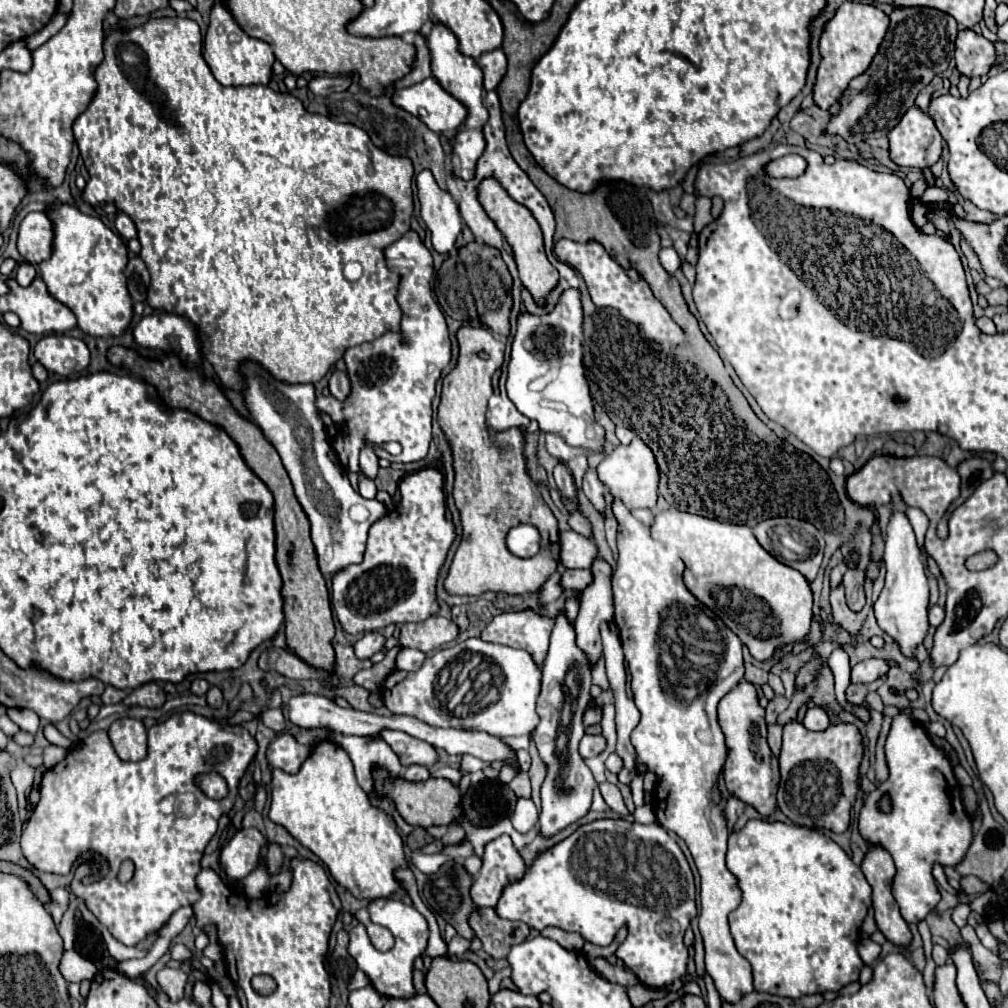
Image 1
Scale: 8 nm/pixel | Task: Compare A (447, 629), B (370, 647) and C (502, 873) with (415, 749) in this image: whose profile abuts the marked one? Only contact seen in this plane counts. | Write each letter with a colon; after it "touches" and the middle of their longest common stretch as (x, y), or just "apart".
A: apart
B: apart
C: apart

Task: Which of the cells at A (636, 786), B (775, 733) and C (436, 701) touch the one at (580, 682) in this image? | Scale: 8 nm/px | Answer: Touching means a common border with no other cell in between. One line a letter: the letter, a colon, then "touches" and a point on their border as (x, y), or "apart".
A: apart
B: apart
C: touches (536, 702)

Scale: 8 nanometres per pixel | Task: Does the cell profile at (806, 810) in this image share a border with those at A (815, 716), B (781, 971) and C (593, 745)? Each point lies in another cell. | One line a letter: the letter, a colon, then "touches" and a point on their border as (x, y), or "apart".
A: touches (813, 730)
B: touches (806, 826)
C: apart

